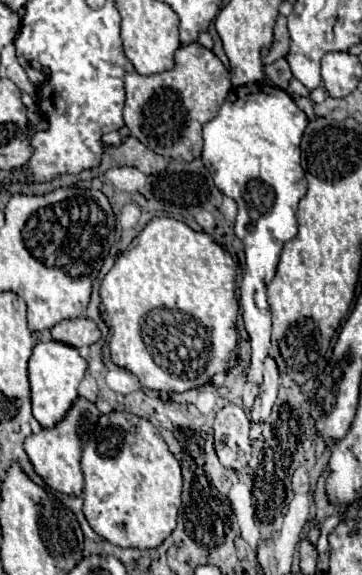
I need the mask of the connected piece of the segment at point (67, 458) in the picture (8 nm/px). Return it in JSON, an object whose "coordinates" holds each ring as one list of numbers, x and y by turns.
{"coordinates":[[78,398,60,424,56,424,54,428,42,428,40,434,32,434,32,436,26,438,24,450,30,458,36,474,42,476,46,486,50,486,56,492,74,496,74,498,82,496,84,478,82,478,82,472,80,472,80,456,82,456,80,426,94,426,98,416,100,416,100,412,92,402]]}

